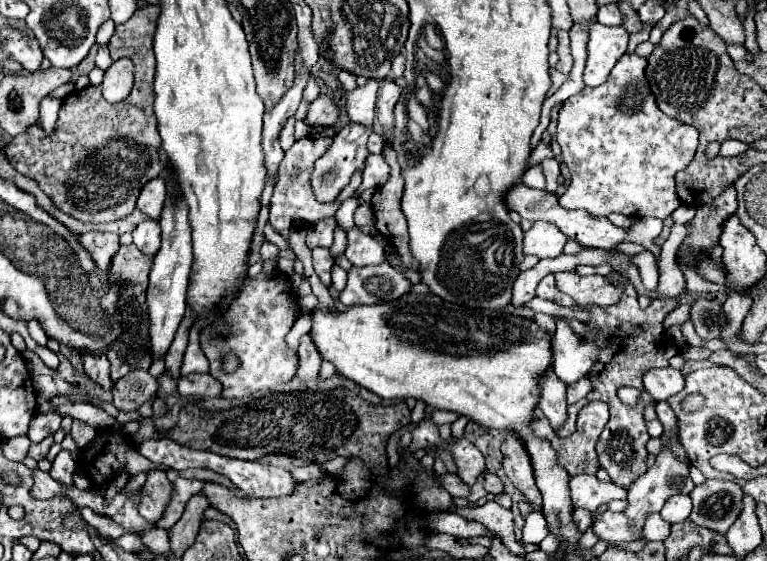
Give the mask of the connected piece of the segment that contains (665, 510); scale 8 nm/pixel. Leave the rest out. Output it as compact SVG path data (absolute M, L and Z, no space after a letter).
M677 494L677 496L673 496L665 502L665 506L661 508L661 518L667 520L669 524L683 522L683 520L689 518L691 508L693 508L691 498L687 494Z

